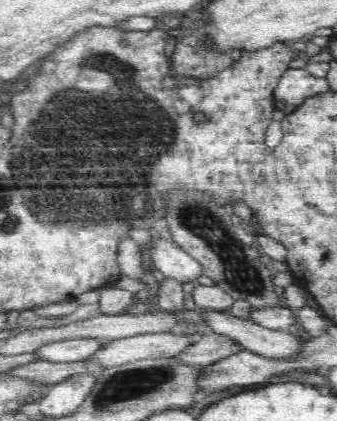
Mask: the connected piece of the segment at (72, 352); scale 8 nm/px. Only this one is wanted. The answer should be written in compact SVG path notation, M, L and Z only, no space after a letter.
M70 339L40 347L33 353L40 360L50 362L76 362L87 359L94 351L106 346L107 340Z

